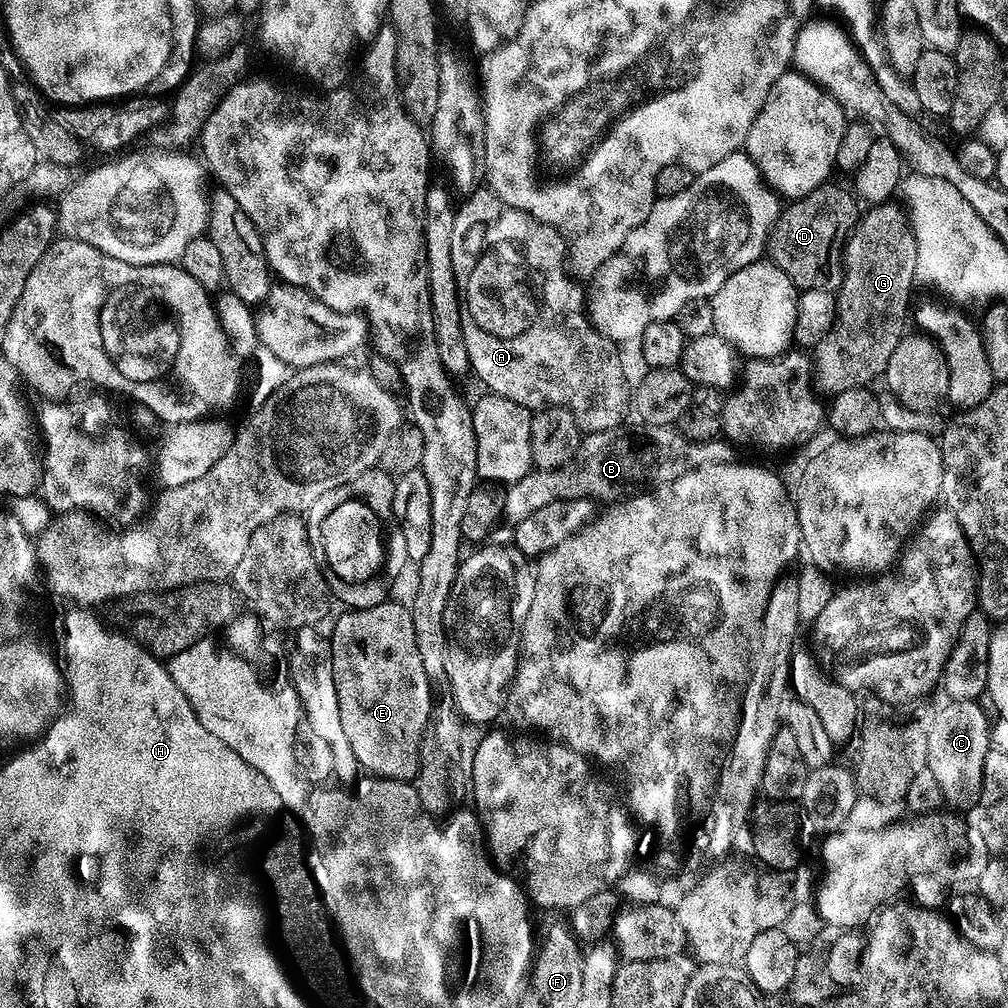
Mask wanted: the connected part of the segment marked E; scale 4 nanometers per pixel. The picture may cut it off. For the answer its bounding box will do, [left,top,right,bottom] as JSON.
[332,602,434,781]

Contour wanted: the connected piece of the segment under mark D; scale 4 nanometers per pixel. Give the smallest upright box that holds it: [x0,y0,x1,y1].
[767,185,857,290]

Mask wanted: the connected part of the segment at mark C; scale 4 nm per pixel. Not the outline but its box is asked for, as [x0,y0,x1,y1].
[926,700,990,809]

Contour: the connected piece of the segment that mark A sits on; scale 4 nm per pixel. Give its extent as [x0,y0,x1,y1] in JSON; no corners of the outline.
[450,186,630,433]

